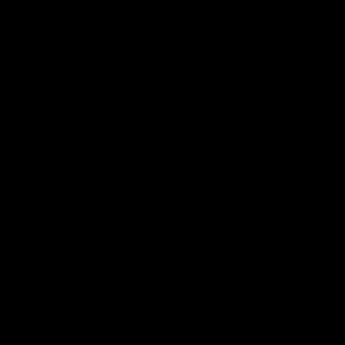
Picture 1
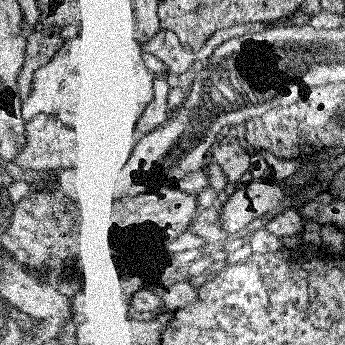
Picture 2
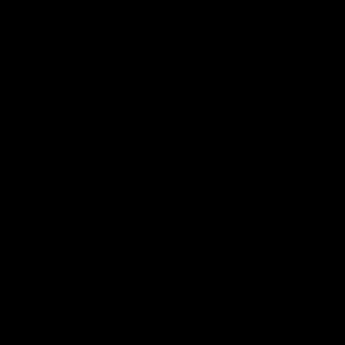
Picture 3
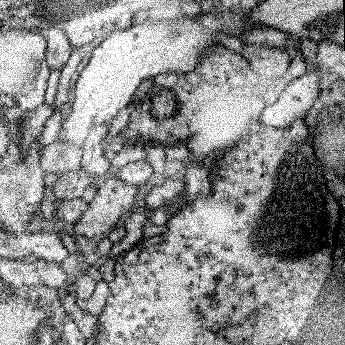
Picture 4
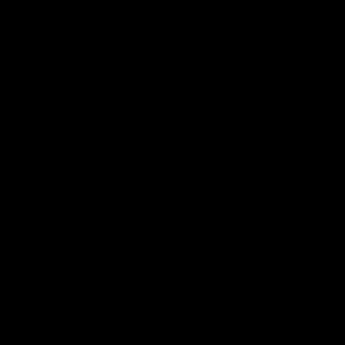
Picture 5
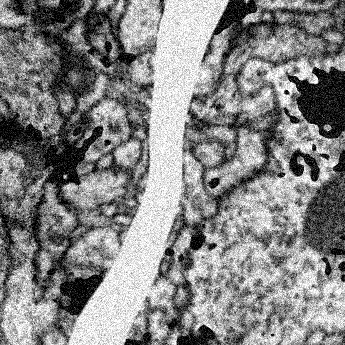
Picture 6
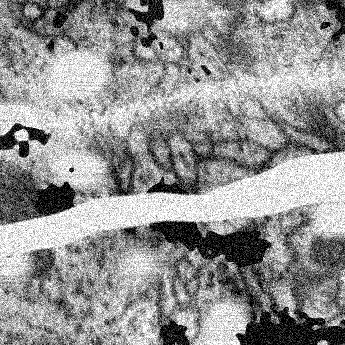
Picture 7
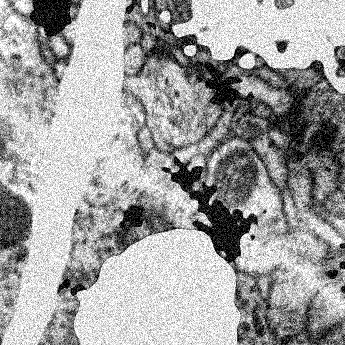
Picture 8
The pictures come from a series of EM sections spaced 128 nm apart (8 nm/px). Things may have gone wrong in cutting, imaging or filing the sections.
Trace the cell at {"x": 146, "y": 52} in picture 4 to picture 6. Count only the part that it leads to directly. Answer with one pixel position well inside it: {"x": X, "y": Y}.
{"x": 142, "y": 28}

